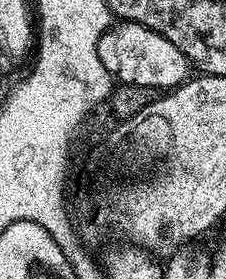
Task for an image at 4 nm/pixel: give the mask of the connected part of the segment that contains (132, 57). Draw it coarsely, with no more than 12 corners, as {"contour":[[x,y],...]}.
{"contour":[[121,21],[99,39],[122,85],[168,91],[191,62],[163,35]]}

